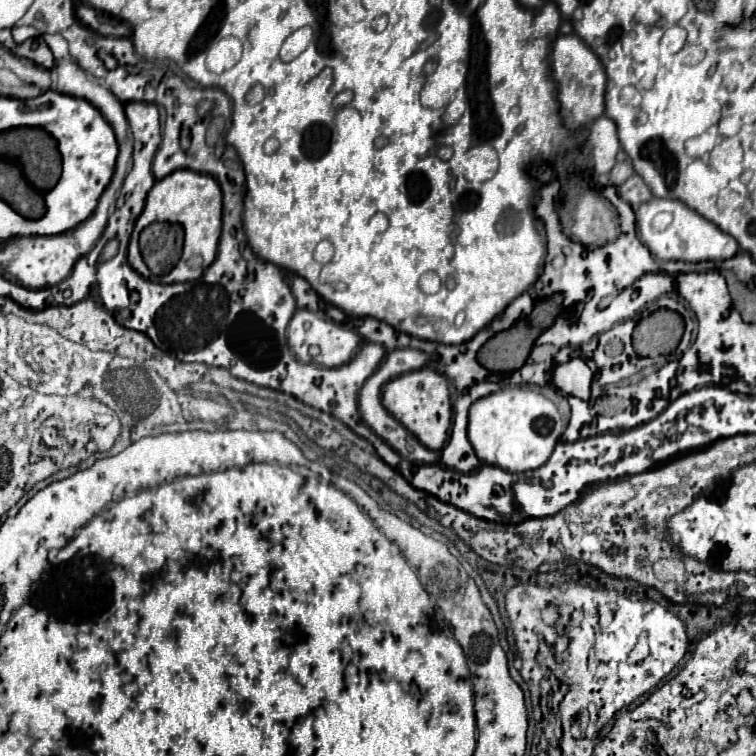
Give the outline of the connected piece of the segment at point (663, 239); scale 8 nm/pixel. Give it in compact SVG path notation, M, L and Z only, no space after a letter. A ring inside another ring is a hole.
M650 198L648 202L640 204L640 210L636 210L636 230L640 236L640 242L652 252L658 260L684 260L684 262L702 262L702 260L728 260L738 252L738 242L722 232L714 222L706 220L692 208L688 208L684 202L674 198ZM660 214L672 214L670 224L656 226L656 218Z

